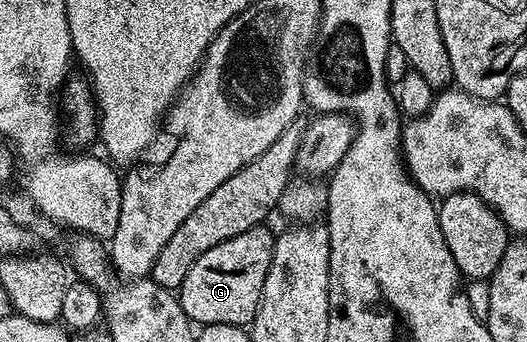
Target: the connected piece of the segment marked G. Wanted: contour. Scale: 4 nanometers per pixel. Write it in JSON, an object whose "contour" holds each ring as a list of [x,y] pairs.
{"contour":[[[266,226],[244,230],[236,238],[212,246],[205,254],[200,254],[188,270],[182,287],[176,295],[182,304],[184,314],[195,325],[203,324],[240,324],[249,326],[254,322],[254,315],[260,306],[264,294],[264,278],[268,278],[268,266],[272,266],[272,254],[276,236]]]}

